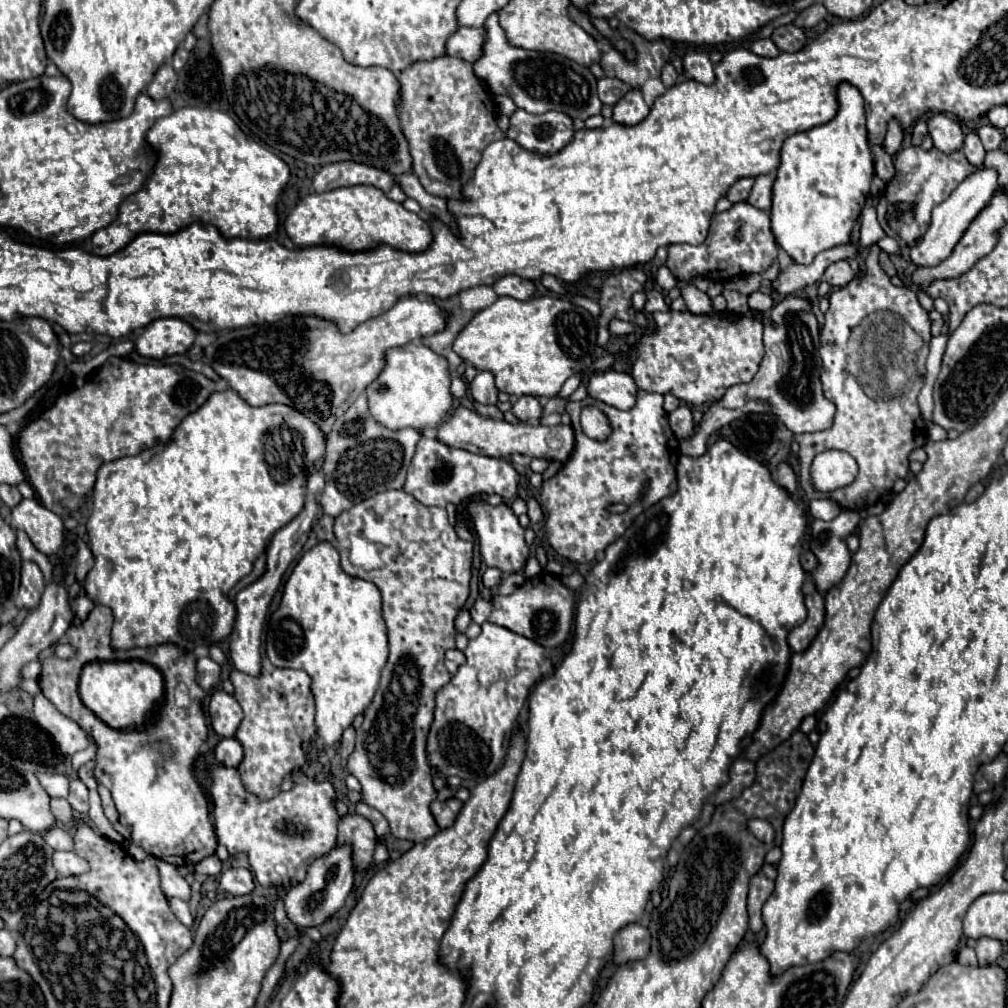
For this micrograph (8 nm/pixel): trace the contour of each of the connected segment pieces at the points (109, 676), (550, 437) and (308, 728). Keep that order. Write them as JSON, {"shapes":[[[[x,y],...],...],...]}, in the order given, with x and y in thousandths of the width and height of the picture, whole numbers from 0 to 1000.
{"shapes":[[[[92,656],[82,662],[78,676],[80,695],[106,719],[114,723],[132,723],[148,713],[150,705],[162,693],[162,672],[148,660],[138,656]]],[[[455,404],[449,412],[445,412],[434,426],[434,436],[455,445],[463,445],[467,449],[477,449],[483,453],[507,453],[511,449],[519,449],[525,453],[537,453],[543,457],[555,457],[561,459],[564,451],[568,449],[568,426],[566,422],[553,422],[553,424],[541,424],[541,422],[523,422],[523,420],[503,420],[493,416],[481,416],[475,410]]],[[[271,664],[259,666],[257,672],[231,666],[229,676],[233,680],[233,693],[243,707],[233,729],[243,747],[235,763],[247,787],[257,793],[269,793],[277,787],[281,771],[291,761],[303,759],[305,749],[301,737],[313,731],[313,695],[307,684],[309,672],[295,664]]]]}

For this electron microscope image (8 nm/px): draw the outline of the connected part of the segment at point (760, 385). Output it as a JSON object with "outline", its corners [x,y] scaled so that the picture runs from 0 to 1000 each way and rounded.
{"outline":[[[781,295],[765,307],[763,322],[757,326],[757,344],[759,352],[753,362],[751,372],[743,380],[725,382],[721,390],[707,400],[689,432],[686,436],[676,436],[676,449],[693,453],[701,447],[701,434],[733,416],[741,410],[765,410],[787,430],[809,430],[818,428],[826,422],[828,402],[816,394],[816,384],[813,376],[814,354],[813,354],[813,322],[805,309],[805,303],[797,295]]]}

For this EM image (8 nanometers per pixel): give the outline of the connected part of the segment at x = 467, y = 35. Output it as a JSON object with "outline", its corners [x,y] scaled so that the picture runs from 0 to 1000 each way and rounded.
{"outline":[[[455,27],[455,31],[449,33],[443,41],[443,55],[447,57],[471,63],[475,59],[475,53],[479,53],[479,27]]]}

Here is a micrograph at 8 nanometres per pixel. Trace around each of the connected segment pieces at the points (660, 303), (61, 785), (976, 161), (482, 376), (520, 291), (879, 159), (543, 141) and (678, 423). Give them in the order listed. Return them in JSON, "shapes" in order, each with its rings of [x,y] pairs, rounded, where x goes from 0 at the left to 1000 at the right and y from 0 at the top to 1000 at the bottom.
{"shapes":[[[[642,289],[642,303],[640,303],[642,311],[650,311],[650,309],[666,309],[666,305],[660,301],[658,293],[654,289]]],[[[39,767],[41,779],[47,783],[51,791],[66,791],[68,773],[64,769],[53,769],[53,767]]],[[[961,132],[957,136],[957,142],[955,142],[955,148],[953,148],[959,156],[959,160],[967,166],[975,166],[975,160],[977,160],[977,148],[975,148],[975,142],[971,138],[969,132]]],[[[475,368],[473,374],[465,380],[465,386],[467,386],[467,392],[473,400],[479,400],[479,402],[491,402],[493,400],[495,388],[491,384],[487,368]]],[[[497,275],[487,285],[491,287],[491,291],[495,295],[503,293],[503,295],[509,295],[515,299],[523,299],[531,291],[529,281],[525,277],[519,277],[519,275]]],[[[866,144],[866,156],[868,156],[868,172],[872,178],[876,180],[884,180],[884,176],[888,174],[888,166],[886,166],[886,156],[882,156],[874,144]]],[[[513,108],[507,114],[503,136],[513,140],[519,148],[531,148],[531,152],[553,152],[568,138],[568,132],[568,120],[561,112],[545,110],[527,114]]],[[[674,402],[668,410],[664,410],[666,427],[673,435],[686,434],[688,432],[688,412],[682,402]]]]}

